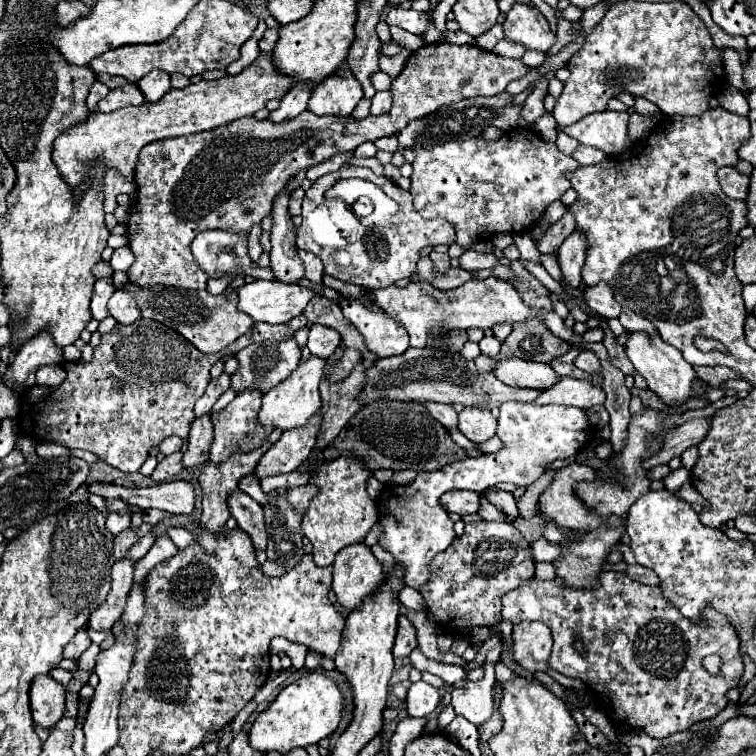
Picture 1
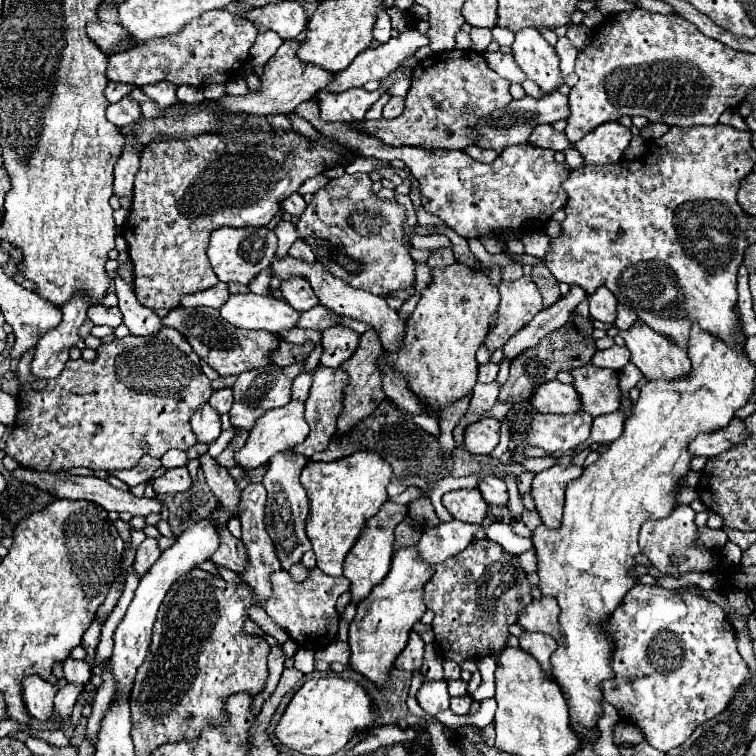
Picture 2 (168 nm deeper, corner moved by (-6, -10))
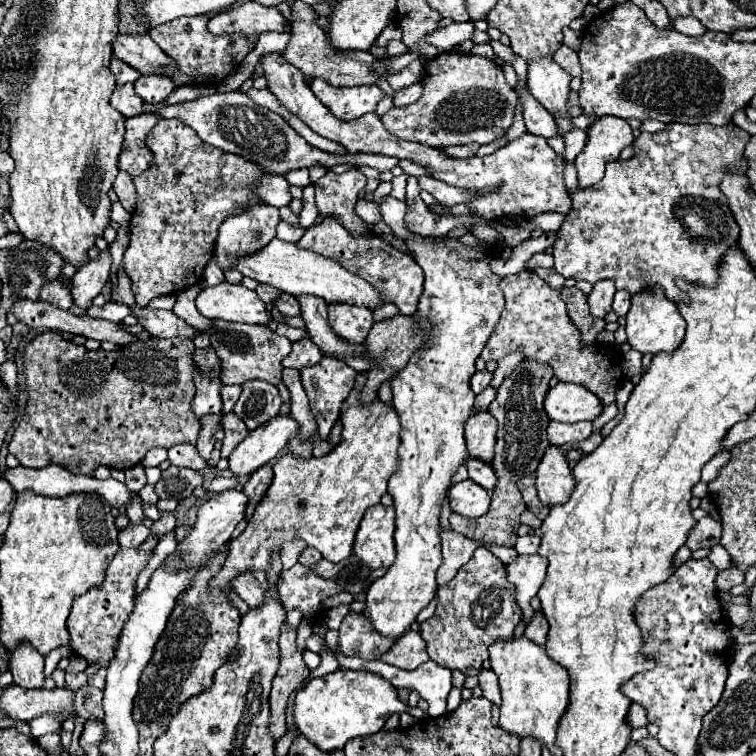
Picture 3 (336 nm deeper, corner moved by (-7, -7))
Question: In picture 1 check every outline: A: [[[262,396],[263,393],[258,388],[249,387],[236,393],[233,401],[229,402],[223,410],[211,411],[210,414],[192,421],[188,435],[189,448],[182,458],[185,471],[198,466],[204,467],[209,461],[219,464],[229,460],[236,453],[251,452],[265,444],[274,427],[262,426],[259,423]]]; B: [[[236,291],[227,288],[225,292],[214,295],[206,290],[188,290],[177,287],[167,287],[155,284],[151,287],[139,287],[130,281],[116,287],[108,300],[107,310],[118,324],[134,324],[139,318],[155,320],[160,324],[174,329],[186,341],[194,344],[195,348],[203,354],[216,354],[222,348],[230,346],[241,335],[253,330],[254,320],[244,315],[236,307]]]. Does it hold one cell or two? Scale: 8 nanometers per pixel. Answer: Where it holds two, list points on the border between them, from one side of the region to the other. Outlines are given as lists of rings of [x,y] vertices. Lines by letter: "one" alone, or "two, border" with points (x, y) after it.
A: two, border (209, 415), (213, 426), (213, 436), (209, 450), (210, 460)
B: two, border (116, 290), (123, 289), (127, 291), (133, 297), (136, 307), (142, 316)

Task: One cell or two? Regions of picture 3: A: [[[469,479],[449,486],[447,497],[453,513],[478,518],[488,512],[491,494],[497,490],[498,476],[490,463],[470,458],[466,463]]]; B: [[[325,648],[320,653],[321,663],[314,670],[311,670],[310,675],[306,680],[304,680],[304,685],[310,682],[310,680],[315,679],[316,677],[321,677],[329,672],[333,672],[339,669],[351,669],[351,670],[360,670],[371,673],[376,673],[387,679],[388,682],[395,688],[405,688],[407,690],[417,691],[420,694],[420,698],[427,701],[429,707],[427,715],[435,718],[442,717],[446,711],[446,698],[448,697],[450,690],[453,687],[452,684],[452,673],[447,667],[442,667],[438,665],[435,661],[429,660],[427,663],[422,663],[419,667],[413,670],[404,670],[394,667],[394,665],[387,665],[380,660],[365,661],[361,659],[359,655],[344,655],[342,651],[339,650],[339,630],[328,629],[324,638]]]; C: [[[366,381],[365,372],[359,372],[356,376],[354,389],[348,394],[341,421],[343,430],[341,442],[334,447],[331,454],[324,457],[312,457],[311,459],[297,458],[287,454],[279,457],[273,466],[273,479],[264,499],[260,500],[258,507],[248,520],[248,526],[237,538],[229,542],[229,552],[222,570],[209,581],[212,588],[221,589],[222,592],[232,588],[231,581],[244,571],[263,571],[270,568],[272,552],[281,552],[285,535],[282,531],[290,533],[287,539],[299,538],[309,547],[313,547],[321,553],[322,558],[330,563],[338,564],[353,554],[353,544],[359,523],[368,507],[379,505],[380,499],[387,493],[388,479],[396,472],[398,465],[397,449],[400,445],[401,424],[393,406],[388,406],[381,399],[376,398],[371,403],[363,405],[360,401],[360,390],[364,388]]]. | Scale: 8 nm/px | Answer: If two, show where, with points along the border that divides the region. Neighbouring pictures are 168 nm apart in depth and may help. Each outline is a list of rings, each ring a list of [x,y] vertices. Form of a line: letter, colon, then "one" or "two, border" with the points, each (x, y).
A: two, border (469, 479), (476, 482), (490, 494)
B: two, border (325, 646), (329, 648), (339, 667)
C: one

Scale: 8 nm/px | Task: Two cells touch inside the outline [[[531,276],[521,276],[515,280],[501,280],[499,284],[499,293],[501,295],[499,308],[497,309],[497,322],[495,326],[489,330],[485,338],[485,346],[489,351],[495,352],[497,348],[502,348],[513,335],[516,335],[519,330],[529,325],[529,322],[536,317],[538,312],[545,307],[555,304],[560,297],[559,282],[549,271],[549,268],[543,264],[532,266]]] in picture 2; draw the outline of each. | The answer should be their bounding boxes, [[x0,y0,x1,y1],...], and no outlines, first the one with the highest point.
[[531,263,562,307],[484,276,546,353]]

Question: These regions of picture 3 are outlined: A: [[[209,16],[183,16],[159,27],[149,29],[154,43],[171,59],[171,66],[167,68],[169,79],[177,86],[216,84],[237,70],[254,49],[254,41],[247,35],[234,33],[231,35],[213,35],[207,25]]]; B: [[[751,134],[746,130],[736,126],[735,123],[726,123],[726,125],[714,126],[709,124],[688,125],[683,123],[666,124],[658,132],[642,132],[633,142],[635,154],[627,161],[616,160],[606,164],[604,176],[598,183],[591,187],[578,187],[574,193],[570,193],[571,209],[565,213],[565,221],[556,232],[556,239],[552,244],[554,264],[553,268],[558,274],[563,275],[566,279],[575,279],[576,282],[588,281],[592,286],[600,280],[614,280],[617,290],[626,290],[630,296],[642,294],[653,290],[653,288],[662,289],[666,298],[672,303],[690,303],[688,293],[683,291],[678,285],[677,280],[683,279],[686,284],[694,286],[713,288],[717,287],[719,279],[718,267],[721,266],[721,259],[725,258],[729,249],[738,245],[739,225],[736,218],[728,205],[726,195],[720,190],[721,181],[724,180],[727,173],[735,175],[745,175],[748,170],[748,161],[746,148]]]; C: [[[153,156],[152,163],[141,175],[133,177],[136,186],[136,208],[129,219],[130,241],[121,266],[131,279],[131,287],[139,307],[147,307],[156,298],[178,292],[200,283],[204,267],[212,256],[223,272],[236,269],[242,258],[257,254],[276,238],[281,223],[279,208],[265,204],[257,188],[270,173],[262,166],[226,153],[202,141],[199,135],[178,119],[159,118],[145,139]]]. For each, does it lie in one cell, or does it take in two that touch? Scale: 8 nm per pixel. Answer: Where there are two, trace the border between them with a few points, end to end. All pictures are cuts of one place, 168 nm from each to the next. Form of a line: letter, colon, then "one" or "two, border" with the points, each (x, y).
A: one
B: one
C: two, border (264, 204), (255, 203), (238, 214), (228, 216), (217, 229), (212, 252), (214, 254)

